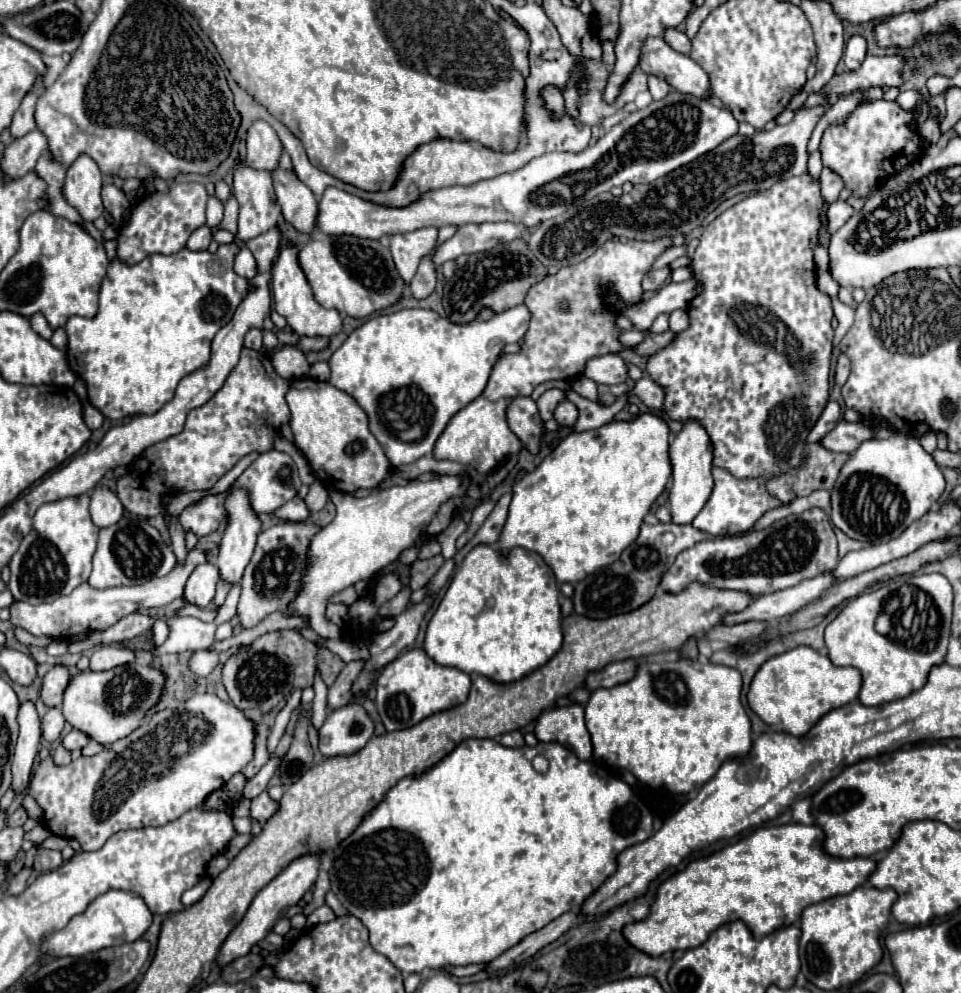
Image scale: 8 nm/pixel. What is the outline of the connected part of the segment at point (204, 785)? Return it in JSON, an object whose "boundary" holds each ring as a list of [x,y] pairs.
{"boundary":[[[194,694],[192,698],[188,698],[186,702],[182,702],[178,708],[174,710],[160,710],[156,712],[148,722],[144,722],[138,730],[134,730],[130,736],[126,738],[120,738],[118,742],[110,744],[108,748],[104,748],[102,752],[94,754],[94,756],[84,756],[84,758],[78,758],[66,766],[58,766],[54,764],[52,756],[48,756],[46,760],[42,760],[36,768],[34,768],[34,774],[30,778],[30,784],[28,784],[28,792],[30,796],[38,802],[38,806],[42,808],[44,816],[42,816],[42,824],[54,834],[54,836],[60,836],[60,838],[76,838],[82,846],[84,852],[92,852],[92,850],[100,850],[106,840],[120,832],[120,830],[128,830],[128,828],[144,828],[144,826],[164,826],[166,822],[172,822],[176,818],[180,818],[184,812],[192,810],[192,808],[198,808],[204,804],[204,800],[216,792],[218,788],[224,786],[224,782],[228,782],[236,772],[242,772],[246,768],[246,764],[250,762],[250,758],[254,756],[254,724],[244,718],[242,710],[238,710],[234,704],[230,702],[224,702],[220,700],[218,696],[214,694]]]}

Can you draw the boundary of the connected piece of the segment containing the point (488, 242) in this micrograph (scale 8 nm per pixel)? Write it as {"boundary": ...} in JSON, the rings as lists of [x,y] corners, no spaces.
{"boundary":[[[482,222],[482,224],[462,224],[456,234],[438,246],[434,262],[442,266],[446,260],[454,260],[460,254],[478,254],[486,252],[502,242],[512,242],[518,238],[526,238],[530,234],[528,226],[520,222]]]}

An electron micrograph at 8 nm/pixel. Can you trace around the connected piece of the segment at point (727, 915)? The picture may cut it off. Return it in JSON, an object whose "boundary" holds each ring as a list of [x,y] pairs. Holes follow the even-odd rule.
{"boundary":[[[784,824],[758,828],[744,840],[692,862],[684,872],[668,878],[656,894],[646,920],[628,924],[624,936],[632,946],[662,956],[674,950],[690,950],[706,942],[710,932],[734,920],[742,920],[756,938],[800,920],[802,910],[814,902],[862,886],[876,870],[870,858],[836,858],[824,850],[826,834],[818,826]],[[700,862],[704,868],[700,870]]]}

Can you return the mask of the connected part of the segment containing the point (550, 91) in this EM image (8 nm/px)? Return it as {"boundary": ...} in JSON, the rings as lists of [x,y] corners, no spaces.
{"boundary":[[[546,88],[542,92],[542,96],[546,98],[546,108],[554,110],[554,114],[560,116],[562,114],[562,108],[564,108],[564,98],[562,98],[560,90],[558,88]]]}

